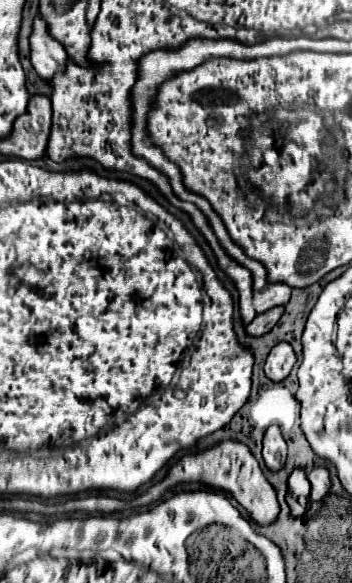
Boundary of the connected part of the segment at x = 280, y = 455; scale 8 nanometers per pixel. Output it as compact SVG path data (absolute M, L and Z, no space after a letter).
M269 426L263 438L263 462L271 472L277 472L285 466L287 444L281 436L279 426Z

